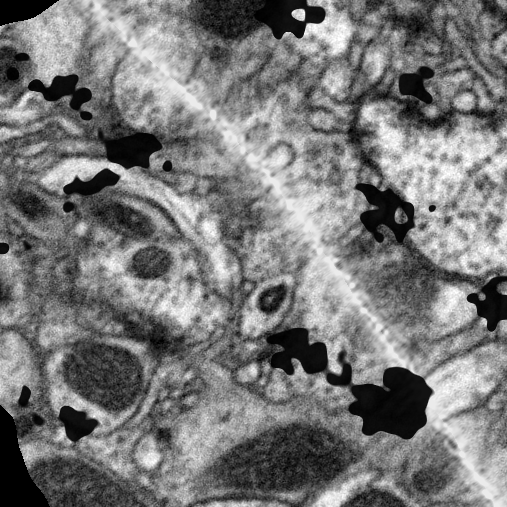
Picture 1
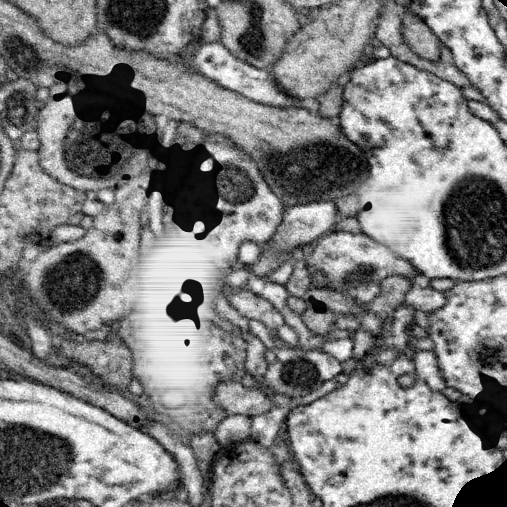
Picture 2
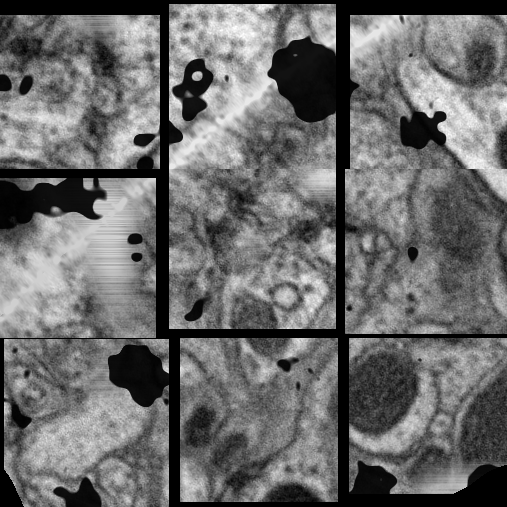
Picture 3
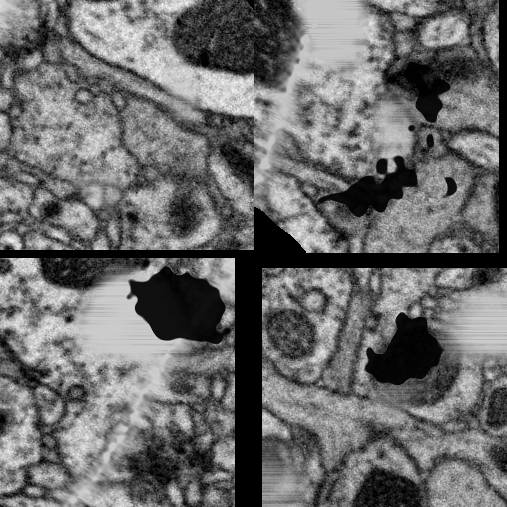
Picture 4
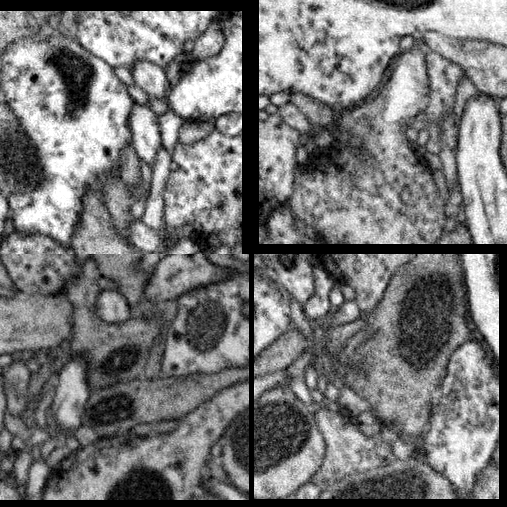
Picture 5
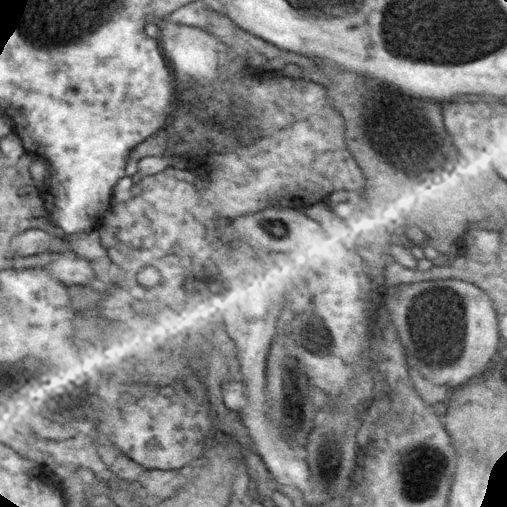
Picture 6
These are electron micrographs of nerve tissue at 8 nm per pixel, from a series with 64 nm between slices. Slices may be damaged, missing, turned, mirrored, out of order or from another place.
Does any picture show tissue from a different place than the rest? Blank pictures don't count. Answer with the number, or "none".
none

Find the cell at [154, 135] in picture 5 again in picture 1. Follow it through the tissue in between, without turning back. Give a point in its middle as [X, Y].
[336, 80]

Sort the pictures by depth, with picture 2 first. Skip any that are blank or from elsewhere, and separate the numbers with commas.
2, 4, 3, 5, 6, 1

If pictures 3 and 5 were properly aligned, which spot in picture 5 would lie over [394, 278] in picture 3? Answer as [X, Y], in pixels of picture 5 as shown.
[342, 337]

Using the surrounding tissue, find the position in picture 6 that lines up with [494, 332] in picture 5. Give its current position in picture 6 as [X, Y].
[450, 90]

